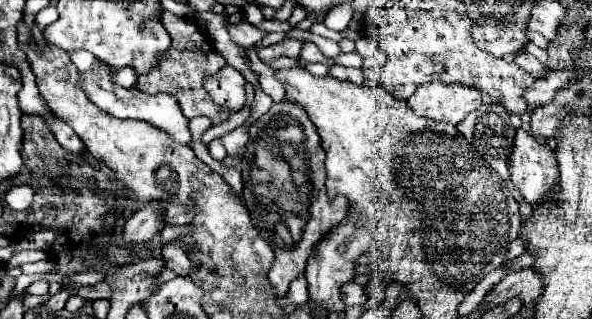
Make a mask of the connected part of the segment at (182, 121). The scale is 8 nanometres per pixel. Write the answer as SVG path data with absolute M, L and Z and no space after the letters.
M97 67L89 73L81 73L81 85L85 87L89 99L101 107L103 111L107 111L109 115L113 117L119 117L119 119L143 119L163 131L167 131L171 137L175 137L179 143L183 145L189 145L191 141L191 135L189 135L189 129L187 129L187 119L181 115L181 109L175 101L175 97L169 97L165 93L159 93L159 95L145 95L145 93L137 93L135 89L123 89L123 87L117 87L111 83L109 79L109 69L105 67Z

